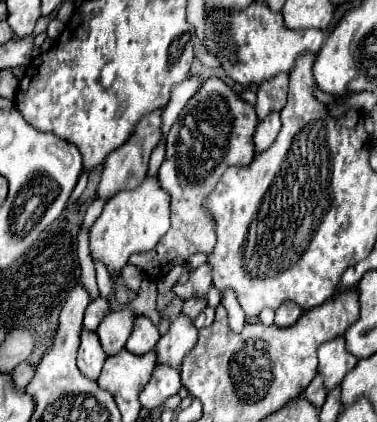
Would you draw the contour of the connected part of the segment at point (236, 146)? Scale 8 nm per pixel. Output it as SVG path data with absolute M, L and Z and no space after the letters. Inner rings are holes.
M210 77L198 93L186 103L168 133L166 159L158 171L162 189L172 197L172 227L150 253L136 253L130 265L138 267L146 277L158 281L166 267L184 265L194 253L210 253L216 243L212 215L204 207L204 199L212 193L222 173L232 165L248 165L256 153L252 143L258 117L252 105L242 101L222 79Z

